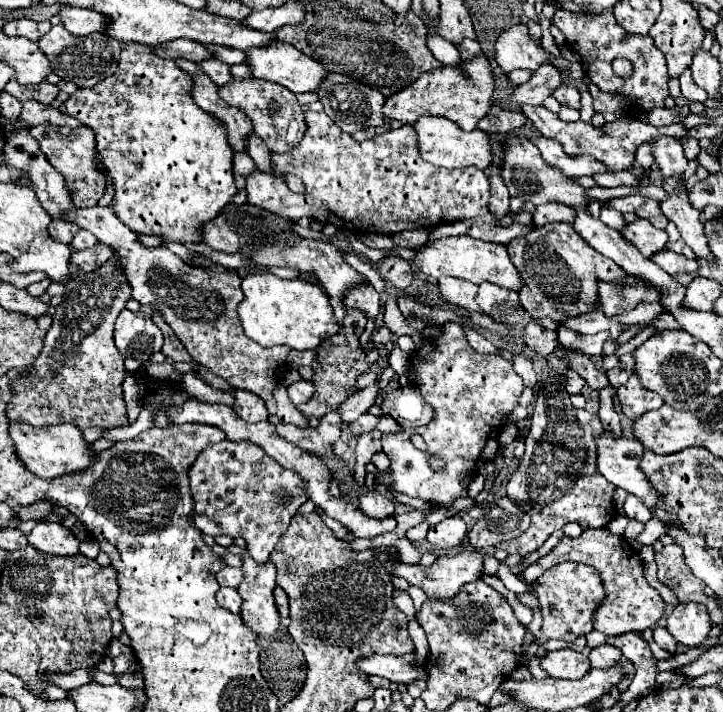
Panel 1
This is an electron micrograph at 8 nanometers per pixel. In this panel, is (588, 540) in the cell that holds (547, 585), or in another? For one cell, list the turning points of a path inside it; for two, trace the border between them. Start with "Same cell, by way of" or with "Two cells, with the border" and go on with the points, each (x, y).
Two cells, with the border (532, 585), (553, 565), (567, 561), (592, 566), (592, 568), (600, 572), (601, 579), (604, 582)

